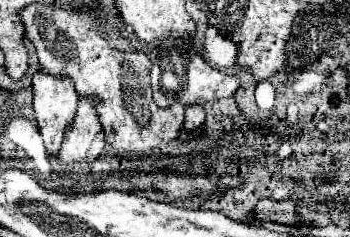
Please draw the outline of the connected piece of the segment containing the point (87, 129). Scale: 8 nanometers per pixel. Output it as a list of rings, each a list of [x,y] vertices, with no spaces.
[[[94,97],[78,101],[78,113],[66,141],[62,143],[58,159],[64,165],[72,163],[92,163],[106,151],[106,141],[98,117],[94,117]]]

